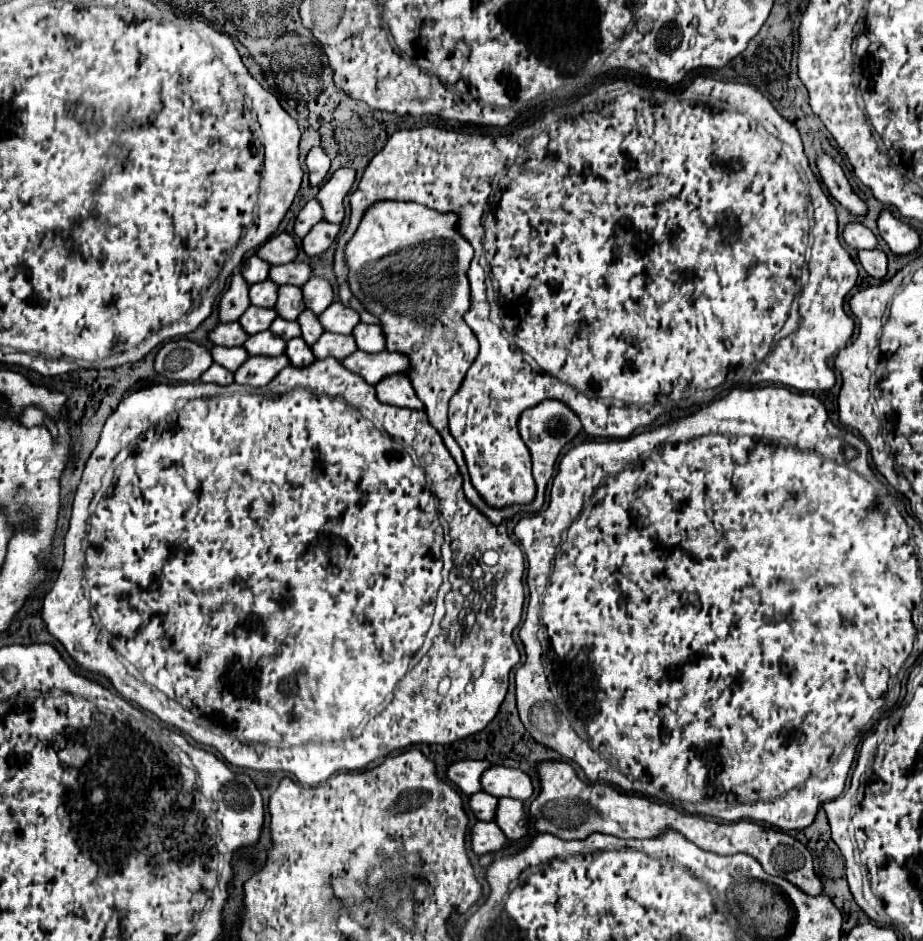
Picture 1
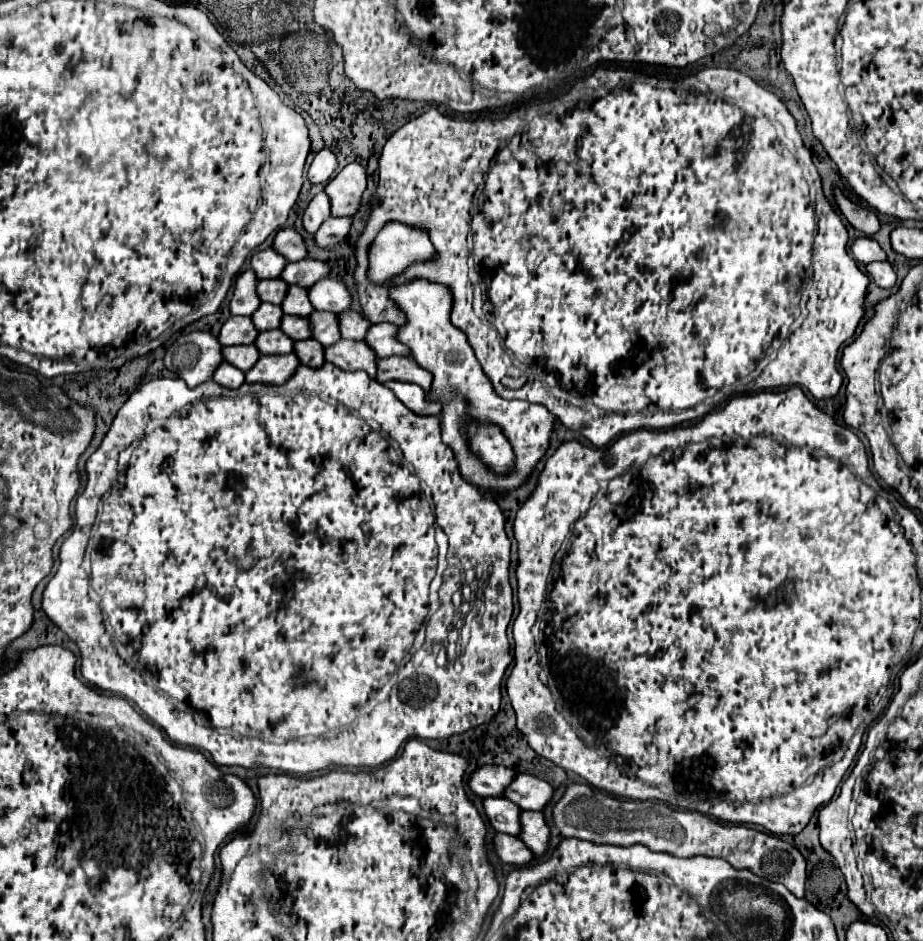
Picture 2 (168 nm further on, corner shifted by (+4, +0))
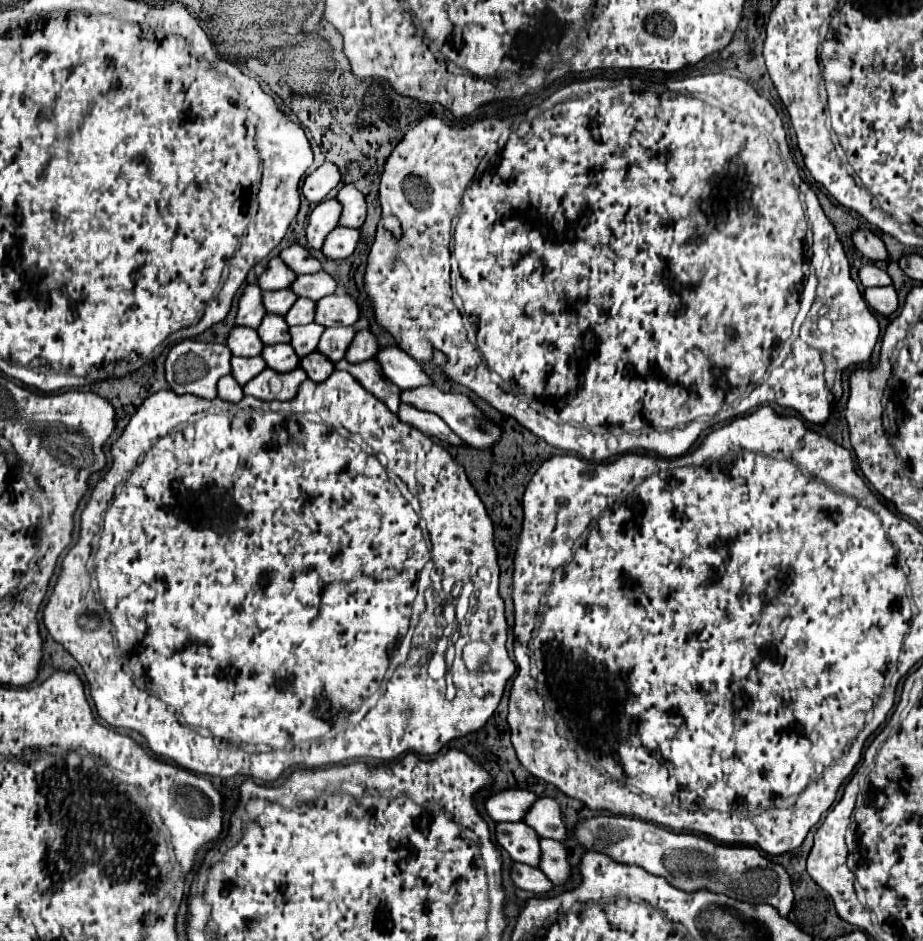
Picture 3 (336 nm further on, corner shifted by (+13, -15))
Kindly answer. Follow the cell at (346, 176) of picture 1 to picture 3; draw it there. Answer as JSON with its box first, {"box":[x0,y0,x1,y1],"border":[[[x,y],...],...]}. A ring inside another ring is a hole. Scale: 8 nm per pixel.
{"box":[336,183,366,229],"border":[[[346,183],[338,191],[336,201],[342,205],[342,215],[340,215],[338,225],[352,227],[352,229],[362,227],[366,219],[366,203],[364,203],[364,195],[352,183]]]}

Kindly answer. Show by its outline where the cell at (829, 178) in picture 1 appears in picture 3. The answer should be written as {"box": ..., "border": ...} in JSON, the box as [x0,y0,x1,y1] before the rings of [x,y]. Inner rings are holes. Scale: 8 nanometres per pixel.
{"box":[852,229,888,261],"border":[[[854,229],[852,231],[852,243],[856,245],[856,249],[868,257],[870,261],[884,261],[888,259],[888,253],[884,249],[884,243],[880,237],[876,237],[872,231],[868,229]]]}

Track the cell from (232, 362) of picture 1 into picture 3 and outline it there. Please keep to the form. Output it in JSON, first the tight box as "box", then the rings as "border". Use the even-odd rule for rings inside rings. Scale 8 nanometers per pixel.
{"box":[230,357,266,385],"border":[[[232,357],[230,365],[232,365],[232,377],[240,385],[246,385],[252,377],[256,377],[258,373],[262,373],[266,369],[266,363],[264,363],[262,357],[250,357],[250,359]]]}

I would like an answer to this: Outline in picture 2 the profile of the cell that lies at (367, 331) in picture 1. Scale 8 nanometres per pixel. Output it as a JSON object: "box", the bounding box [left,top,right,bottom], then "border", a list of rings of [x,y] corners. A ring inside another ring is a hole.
{"box":[365,322,411,358],"border":[[[383,322],[375,324],[369,328],[365,342],[377,352],[379,358],[389,358],[389,356],[411,356],[409,348],[397,340],[397,330],[399,326]]]}

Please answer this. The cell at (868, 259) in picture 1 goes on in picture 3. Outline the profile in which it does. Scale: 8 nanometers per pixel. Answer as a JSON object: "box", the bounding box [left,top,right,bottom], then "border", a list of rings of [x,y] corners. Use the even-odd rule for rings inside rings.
{"box":[864,285,898,315],"border":[[[892,285],[888,287],[868,287],[864,293],[868,305],[882,315],[890,315],[898,307],[898,295]]]}

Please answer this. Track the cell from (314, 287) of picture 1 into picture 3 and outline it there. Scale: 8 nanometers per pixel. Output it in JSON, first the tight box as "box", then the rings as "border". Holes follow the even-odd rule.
{"box":[314,295,358,327],"border":[[[326,295],[316,301],[314,321],[322,327],[348,327],[358,319],[358,305],[348,295]]]}

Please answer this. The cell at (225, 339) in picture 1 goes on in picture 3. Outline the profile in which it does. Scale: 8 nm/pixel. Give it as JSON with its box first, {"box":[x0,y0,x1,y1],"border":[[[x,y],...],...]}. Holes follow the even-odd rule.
{"box":[226,327,264,357],"border":[[[234,327],[228,335],[226,345],[236,357],[256,357],[264,347],[256,329],[250,327]]]}

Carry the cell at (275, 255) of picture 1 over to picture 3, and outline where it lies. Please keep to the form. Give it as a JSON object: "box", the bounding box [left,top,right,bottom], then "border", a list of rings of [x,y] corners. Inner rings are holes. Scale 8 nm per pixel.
{"box":[280,245,322,273],"border":[[[290,245],[280,253],[280,259],[294,271],[294,273],[318,273],[322,269],[320,261],[314,259],[304,247]]]}

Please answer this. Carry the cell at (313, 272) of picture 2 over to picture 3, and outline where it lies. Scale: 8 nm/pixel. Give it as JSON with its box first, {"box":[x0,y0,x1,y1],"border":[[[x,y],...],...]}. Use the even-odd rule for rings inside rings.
{"box":[290,271,336,301],"border":[[[318,271],[312,275],[298,275],[294,283],[290,283],[290,291],[294,291],[298,297],[308,297],[312,301],[322,299],[324,295],[332,295],[334,289],[336,281],[326,271]]]}

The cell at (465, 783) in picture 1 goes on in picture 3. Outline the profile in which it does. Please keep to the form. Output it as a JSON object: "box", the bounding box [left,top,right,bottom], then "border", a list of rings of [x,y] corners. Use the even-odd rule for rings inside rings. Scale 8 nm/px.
{"box":[484,789,534,821],"border":[[[502,789],[486,797],[484,807],[494,821],[520,821],[534,803],[534,793],[522,789]]]}

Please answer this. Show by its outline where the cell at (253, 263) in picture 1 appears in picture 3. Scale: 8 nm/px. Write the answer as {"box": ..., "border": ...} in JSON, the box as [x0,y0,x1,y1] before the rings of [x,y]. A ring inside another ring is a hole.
{"box":[258,257,296,291],"border":[[[280,257],[270,259],[266,271],[258,277],[258,287],[262,291],[274,291],[274,289],[284,289],[296,279],[296,273],[292,273]]]}

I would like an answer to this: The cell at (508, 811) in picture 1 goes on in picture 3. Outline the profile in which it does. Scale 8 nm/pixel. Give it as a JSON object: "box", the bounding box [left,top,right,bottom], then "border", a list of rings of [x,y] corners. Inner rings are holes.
{"box":[538,837,570,883],"border":[[[540,837],[540,863],[538,869],[552,881],[552,883],[564,883],[570,875],[570,865],[566,859],[566,847],[560,841],[544,839]]]}

